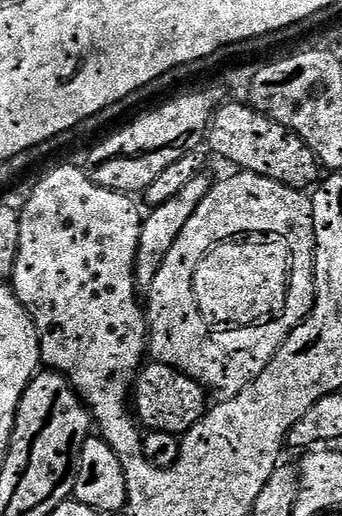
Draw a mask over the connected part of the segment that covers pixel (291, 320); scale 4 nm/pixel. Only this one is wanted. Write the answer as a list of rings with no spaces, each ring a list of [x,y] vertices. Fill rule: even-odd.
[[[237,171],[236,176],[228,176],[225,180],[216,180],[212,189],[202,198],[202,202],[190,214],[190,222],[182,226],[182,234],[174,238],[174,246],[166,258],[162,258],[162,266],[154,277],[154,282],[146,289],[146,319],[148,321],[148,347],[150,356],[157,364],[165,364],[185,372],[203,384],[205,389],[213,393],[221,392],[220,396],[227,398],[238,395],[274,358],[274,354],[284,345],[284,338],[293,332],[300,323],[312,312],[314,298],[316,297],[316,231],[314,230],[314,214],[312,213],[311,199],[301,189],[291,188],[282,182],[269,181],[267,176],[259,176],[253,172]],[[268,188],[276,196],[277,204],[268,204]],[[245,234],[263,234],[268,238],[283,240],[288,248],[290,257],[290,271],[288,274],[288,293],[284,299],[284,308],[280,315],[271,321],[269,332],[256,332],[260,330],[213,330],[209,321],[198,310],[194,290],[192,289],[192,275],[196,264],[215,244],[222,240],[243,237]]]

